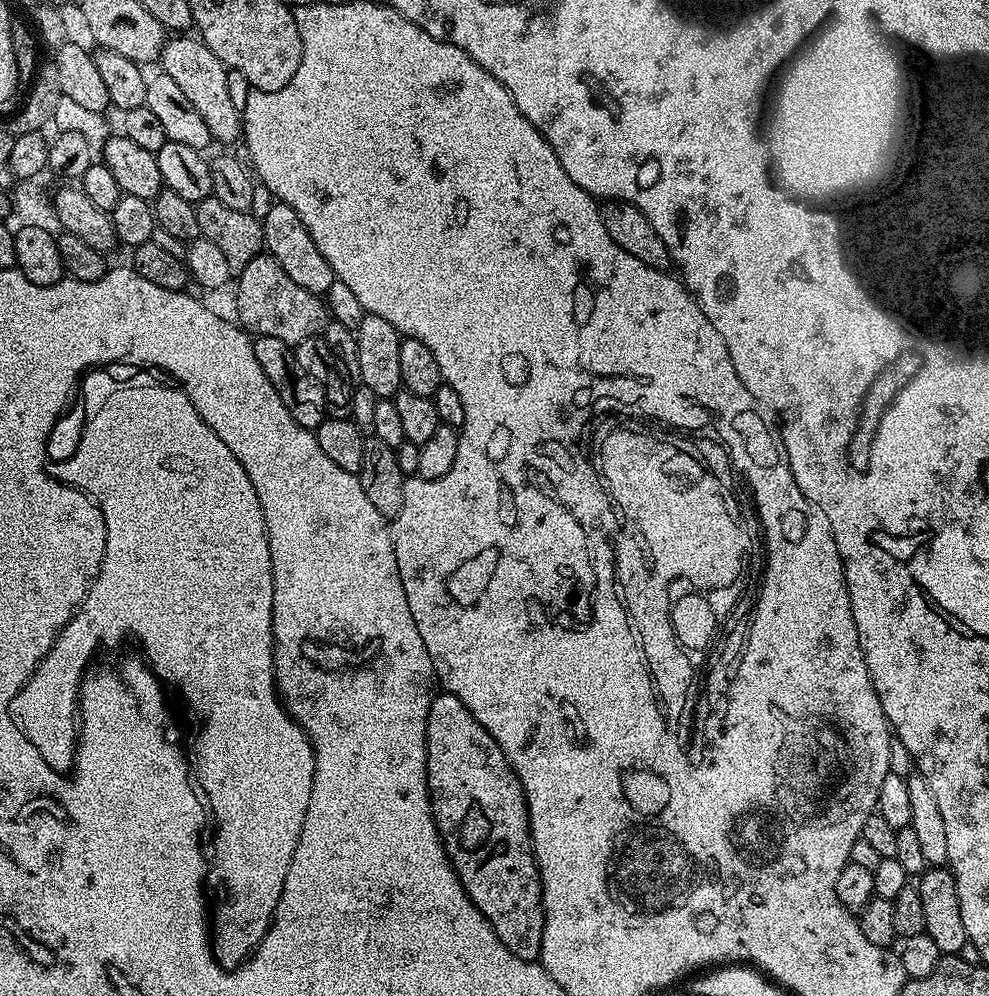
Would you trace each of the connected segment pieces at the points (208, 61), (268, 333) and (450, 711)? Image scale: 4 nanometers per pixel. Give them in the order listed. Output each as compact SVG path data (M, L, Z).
M188 34L173 35L160 51L159 67L164 67L161 68L163 75L174 78L176 85L182 86L186 99L194 105L194 110L198 110L217 145L232 144L235 140L237 143L242 136L242 112L234 106L226 87L229 69L205 46L203 40L191 40L190 37Z
M255 256L235 277L236 316L235 319L253 337L279 338L290 345L306 342L306 338L321 335L330 323L330 313L321 297L310 294L297 286L273 256Z
M437 694L432 700L430 714L426 718L426 750L428 751L428 795L432 797L432 817L436 820L436 831L440 833L440 841L448 851L452 869L458 874L474 906L478 906L478 910L488 919L494 934L498 934L502 946L506 946L510 954L518 954L518 958L539 961L542 934L546 927L544 891L540 885L540 869L536 866L536 856L532 853L532 832L528 828L528 803L524 797L520 779L516 777L516 772L510 766L506 754L502 754L498 742L494 742L494 738L478 722L478 718L474 718L474 714L470 714L470 710L466 710L466 706L458 702L458 698L447 694Z

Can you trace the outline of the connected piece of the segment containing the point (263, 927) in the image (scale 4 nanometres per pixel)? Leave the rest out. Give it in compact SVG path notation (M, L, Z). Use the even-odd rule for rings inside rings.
M92 370L83 377L82 396L86 406L84 418L86 424L76 444L76 453L69 460L60 460L51 465L50 474L55 480L61 480L72 488L91 496L100 508L102 518L106 522L106 550L100 563L100 569L84 596L84 601L66 622L66 626L56 636L50 650L40 660L40 665L32 671L32 677L22 685L19 692L12 694L8 703L8 712L13 722L26 734L30 746L42 754L44 764L54 772L67 773L73 767L76 758L76 741L78 739L78 699L80 679L92 660L92 655L100 647L112 648L129 636L140 643L143 659L150 665L156 679L165 685L173 684L180 691L184 704L196 715L201 724L200 733L192 740L192 756L190 752L190 768L194 773L195 783L210 809L210 816L216 819L220 829L216 832L216 841L210 844L210 867L206 872L206 884L214 895L220 899L216 908L216 917L210 920L210 943L212 954L226 970L237 968L255 952L256 947L272 925L272 915L276 912L278 902L282 898L282 886L286 882L286 870L290 870L290 862L294 858L294 850L300 841L302 826L306 822L306 810L310 806L310 794L316 777L316 752L308 740L308 735L293 720L291 714L284 708L276 686L276 667L274 666L274 646L276 639L272 633L272 615L274 614L274 574L272 559L268 545L268 527L262 514L262 506L258 502L258 494L238 458L234 458L234 450L214 434L210 426L194 410L194 402L184 393L183 388L171 383L163 384L155 380L155 375L140 370L137 376L128 377L122 387L106 370Z

